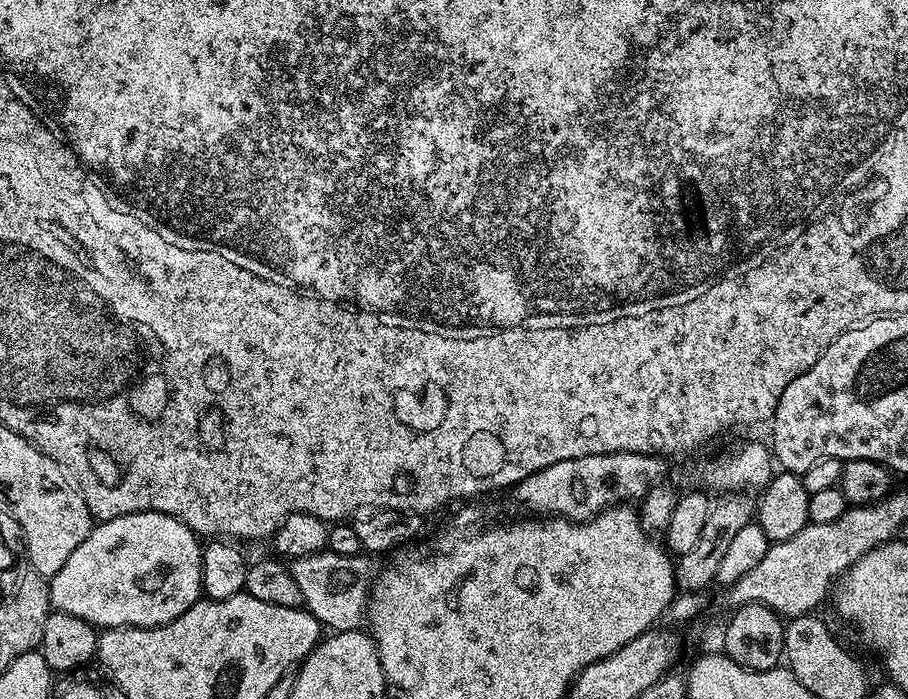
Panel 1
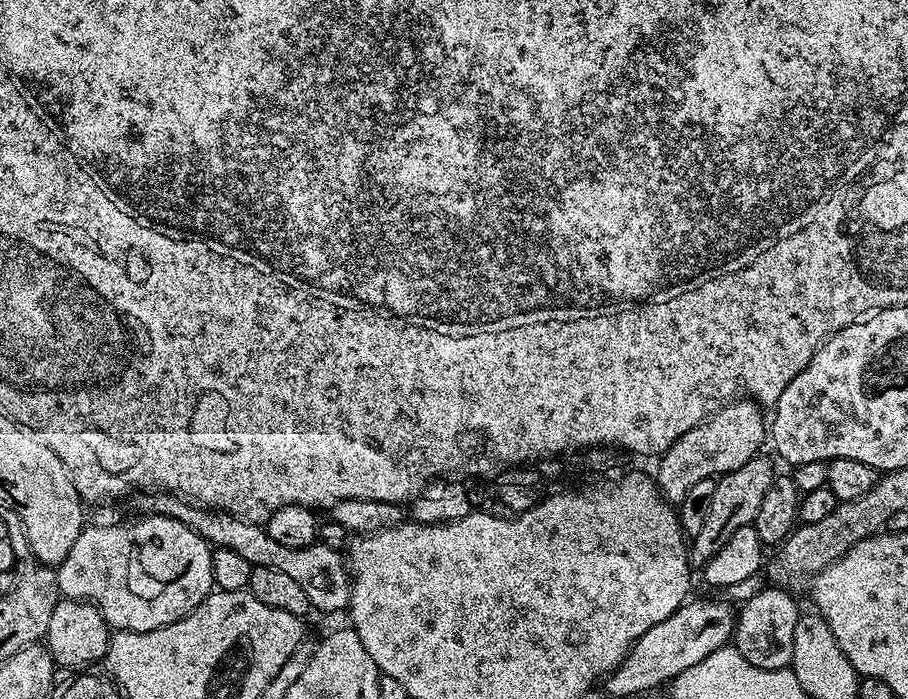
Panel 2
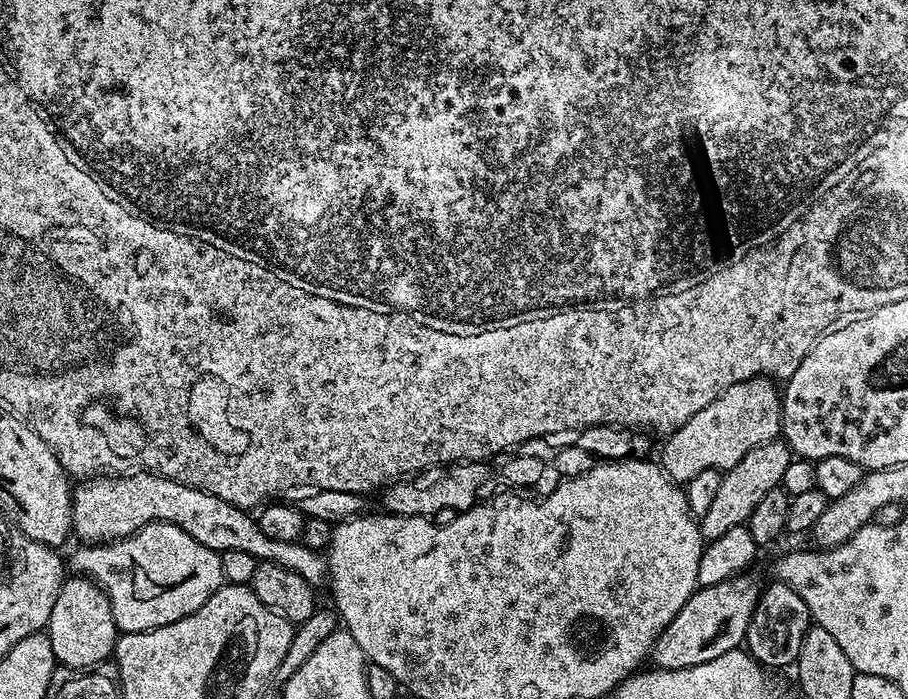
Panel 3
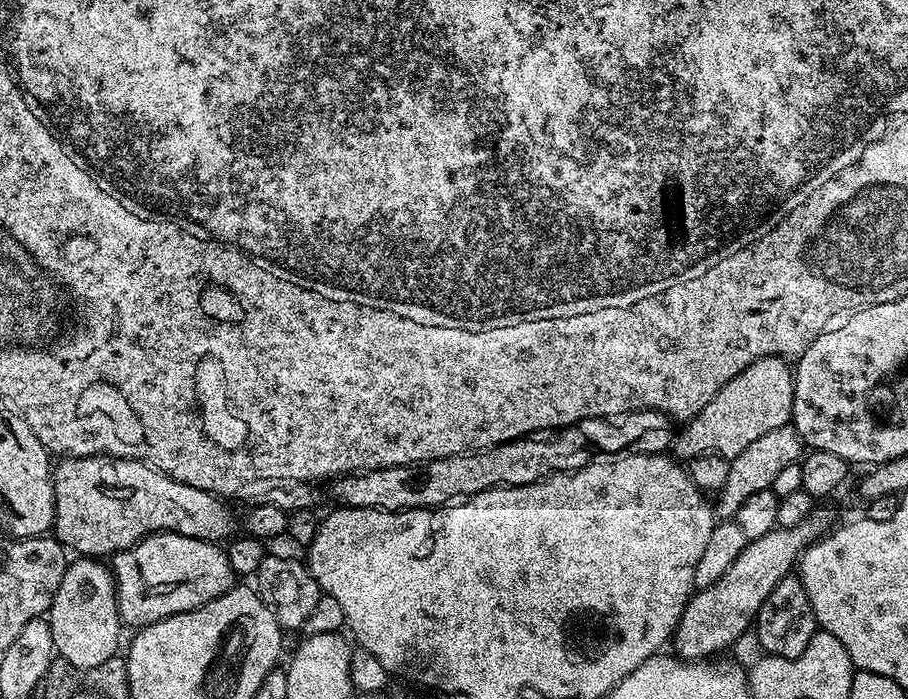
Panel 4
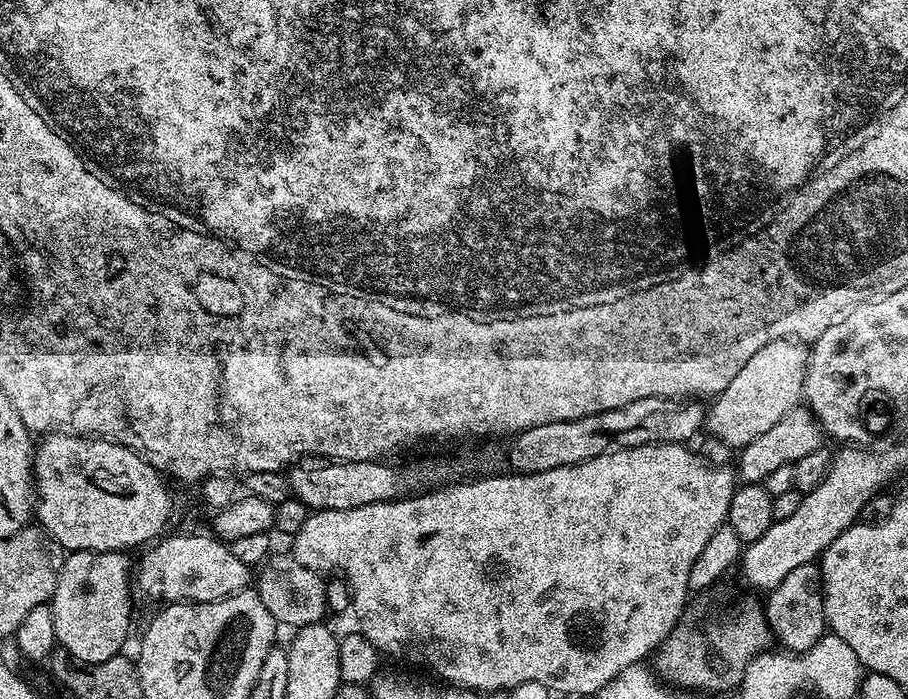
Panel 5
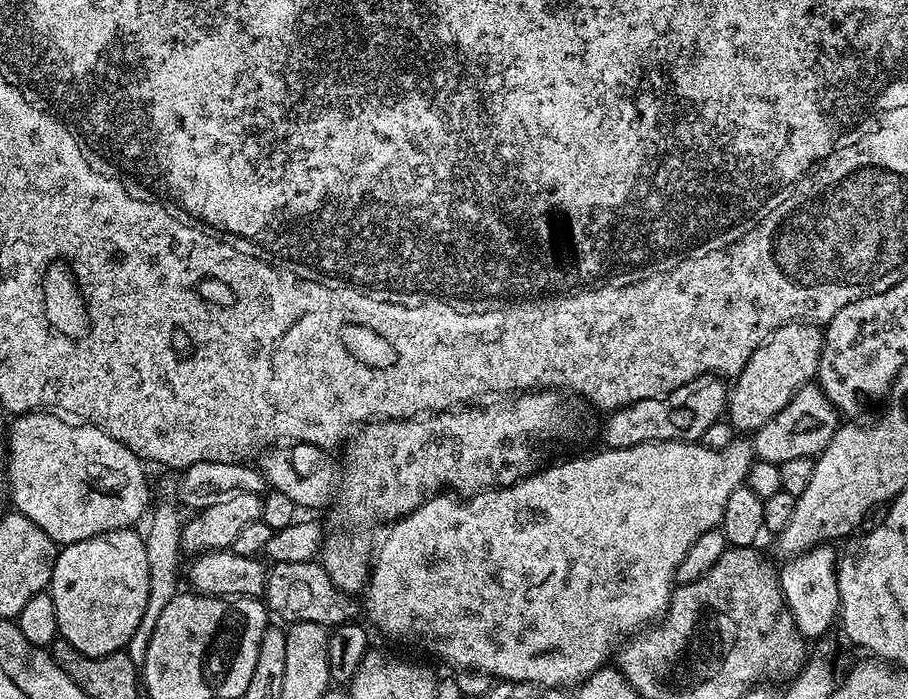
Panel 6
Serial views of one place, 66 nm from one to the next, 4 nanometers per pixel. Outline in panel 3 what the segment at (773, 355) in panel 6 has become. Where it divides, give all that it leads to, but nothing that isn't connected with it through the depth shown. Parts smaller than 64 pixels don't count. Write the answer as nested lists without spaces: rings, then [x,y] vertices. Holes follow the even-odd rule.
[[[755,376],[722,390],[722,394],[718,394],[710,406],[702,406],[694,418],[665,439],[668,441],[661,446],[658,457],[660,467],[671,480],[684,486],[702,470],[727,470],[738,466],[738,462],[742,462],[750,450],[768,444],[781,435],[781,399],[782,392],[777,381],[766,376]]]

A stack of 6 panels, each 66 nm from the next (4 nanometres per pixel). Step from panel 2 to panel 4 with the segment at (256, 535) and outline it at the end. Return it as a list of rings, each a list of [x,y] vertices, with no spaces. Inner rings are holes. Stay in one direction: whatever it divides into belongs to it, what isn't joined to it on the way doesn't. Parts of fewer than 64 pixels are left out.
[[[105,454],[64,458],[61,461],[61,464],[55,465],[52,473],[56,508],[54,536],[65,549],[72,551],[73,548],[81,557],[111,558],[117,552],[135,548],[144,537],[152,535],[153,532],[177,532],[199,540],[224,542],[233,535],[231,532],[236,528],[236,520],[232,517],[231,510],[224,505],[227,503],[215,492],[207,492],[172,480],[165,472],[158,471],[143,460],[121,460]]]

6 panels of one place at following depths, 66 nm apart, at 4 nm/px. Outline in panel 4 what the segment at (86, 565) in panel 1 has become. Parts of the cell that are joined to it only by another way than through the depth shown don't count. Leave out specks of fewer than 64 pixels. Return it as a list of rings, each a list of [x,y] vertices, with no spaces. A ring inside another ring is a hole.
[[[153,532],[144,537],[135,548],[117,552],[110,560],[110,571],[116,581],[116,605],[121,621],[125,625],[133,624],[133,629],[145,628],[148,624],[174,614],[182,614],[218,598],[234,584],[234,573],[228,553],[219,543],[183,536],[177,532]]]

